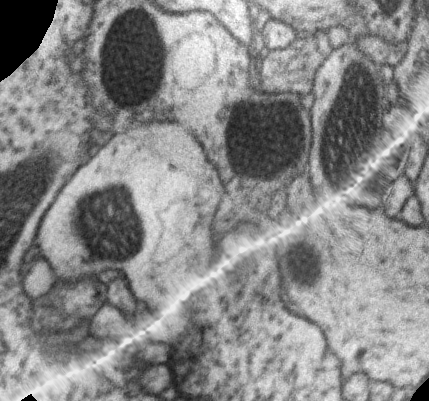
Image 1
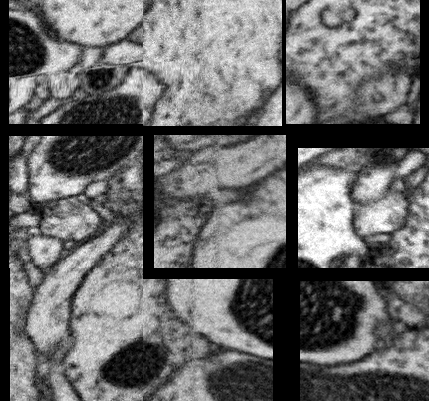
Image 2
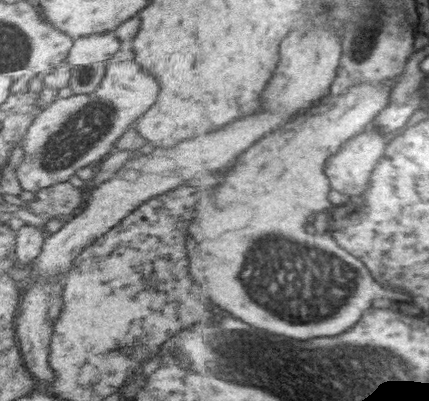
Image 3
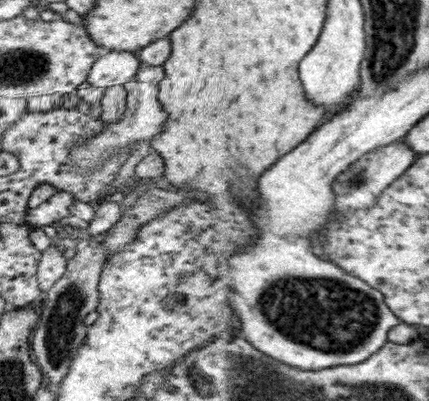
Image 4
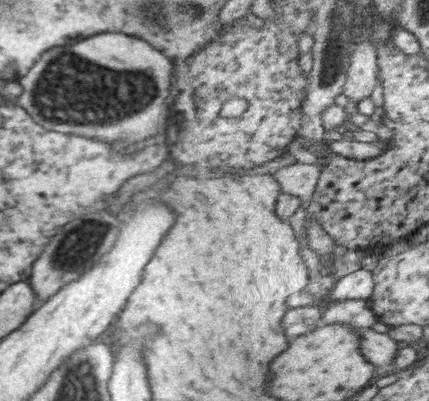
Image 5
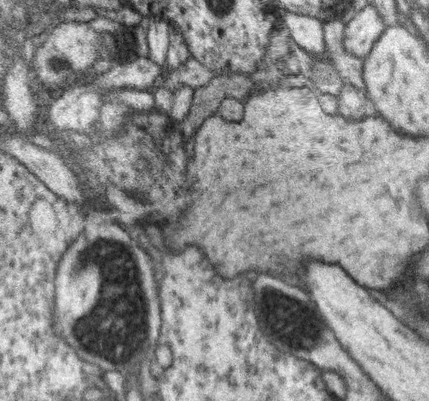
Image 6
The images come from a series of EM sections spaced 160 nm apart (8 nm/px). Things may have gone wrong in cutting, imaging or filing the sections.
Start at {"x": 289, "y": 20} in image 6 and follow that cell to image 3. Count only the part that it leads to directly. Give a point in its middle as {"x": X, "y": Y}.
{"x": 99, "y": 48}

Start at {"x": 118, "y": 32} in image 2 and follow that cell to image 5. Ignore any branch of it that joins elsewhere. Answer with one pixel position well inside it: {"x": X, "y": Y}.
{"x": 323, "y": 366}

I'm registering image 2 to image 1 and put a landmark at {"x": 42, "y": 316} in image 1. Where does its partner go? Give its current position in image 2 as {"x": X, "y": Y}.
{"x": 417, "y": 309}

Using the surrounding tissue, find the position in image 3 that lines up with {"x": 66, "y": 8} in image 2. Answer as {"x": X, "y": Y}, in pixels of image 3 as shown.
{"x": 49, "y": 3}

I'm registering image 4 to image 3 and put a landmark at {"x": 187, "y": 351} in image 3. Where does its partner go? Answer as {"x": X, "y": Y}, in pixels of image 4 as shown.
{"x": 206, "y": 373}

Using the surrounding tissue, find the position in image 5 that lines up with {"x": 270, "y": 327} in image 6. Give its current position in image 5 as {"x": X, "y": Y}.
{"x": 70, "y": 237}

